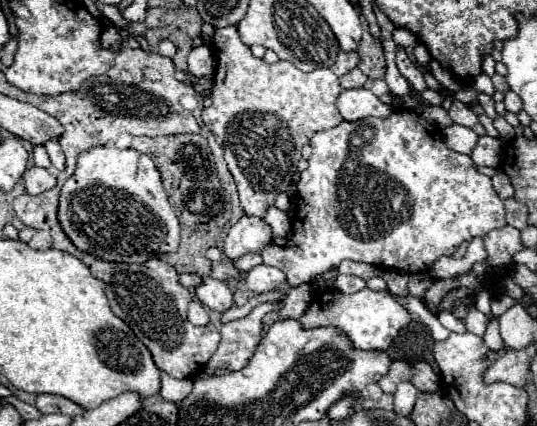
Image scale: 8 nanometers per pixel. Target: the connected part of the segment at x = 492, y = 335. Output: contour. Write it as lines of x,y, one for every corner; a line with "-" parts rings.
488,322
488,330
484,334
484,342
486,344
496,344
498,352
504,352
504,342
502,342
500,332
498,332
498,322

